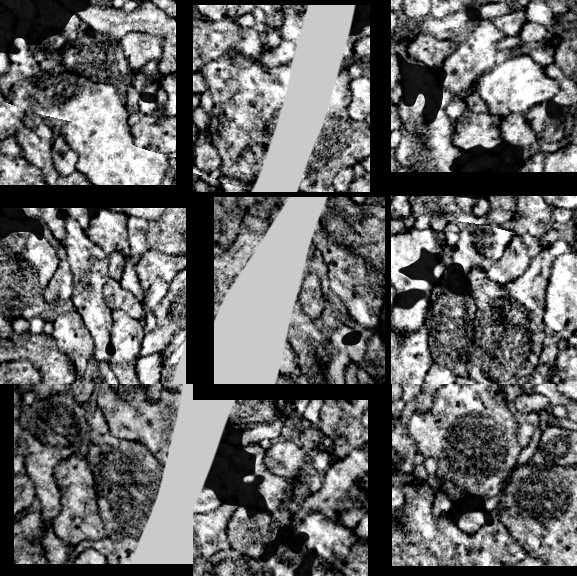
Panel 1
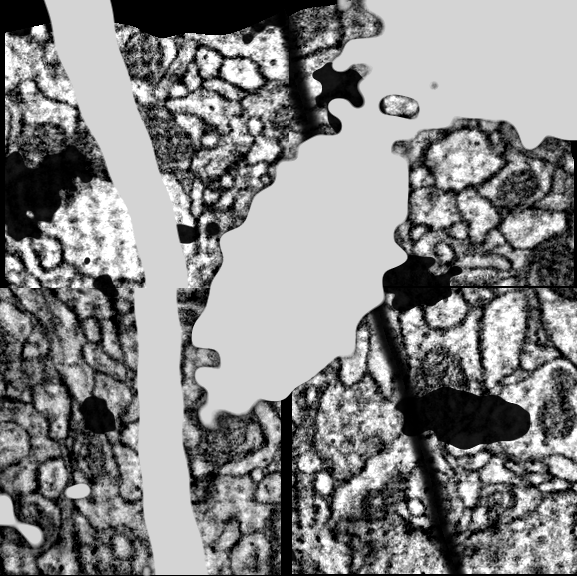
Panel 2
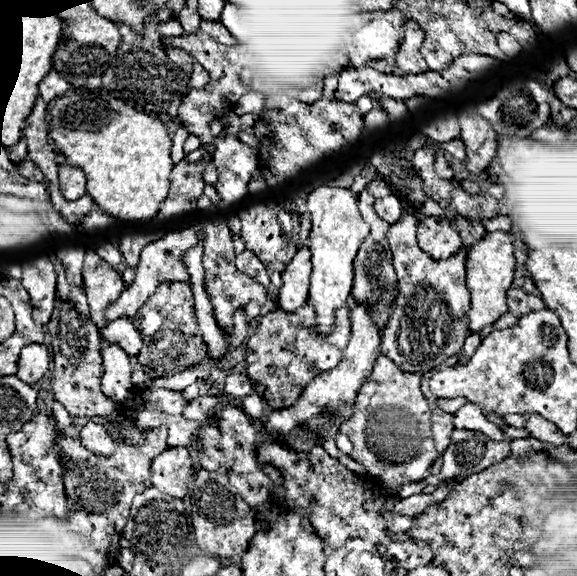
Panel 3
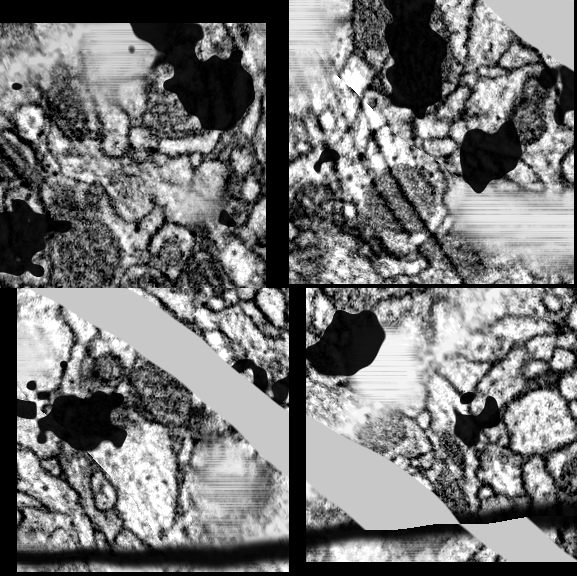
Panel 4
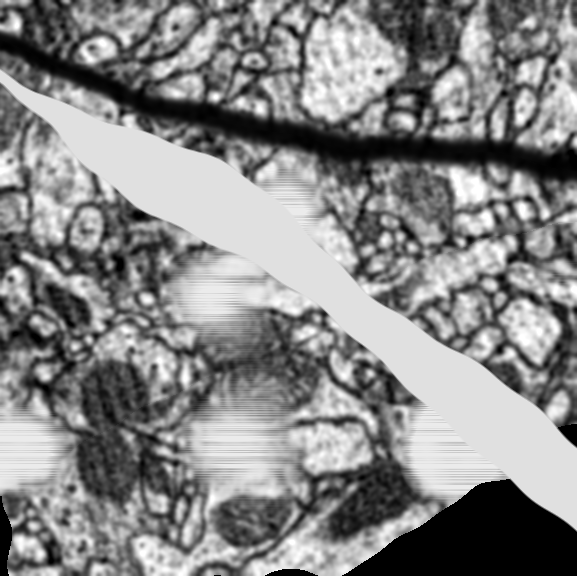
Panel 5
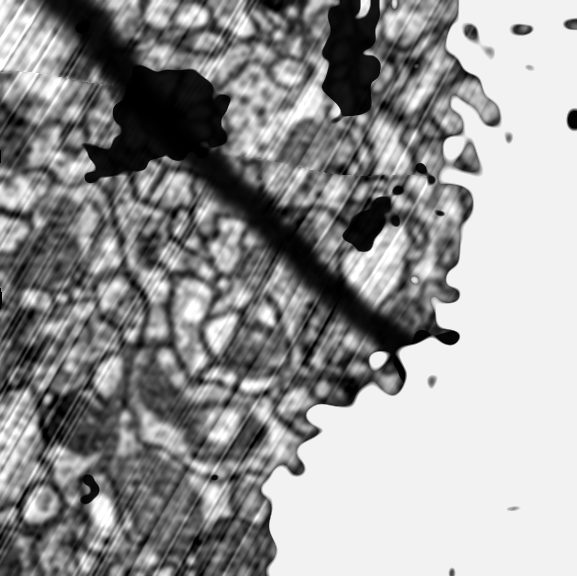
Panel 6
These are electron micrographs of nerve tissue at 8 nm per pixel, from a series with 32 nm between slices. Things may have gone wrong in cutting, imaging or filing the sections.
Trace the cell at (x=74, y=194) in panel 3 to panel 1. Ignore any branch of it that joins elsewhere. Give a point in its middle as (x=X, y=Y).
(x=66, y=159)

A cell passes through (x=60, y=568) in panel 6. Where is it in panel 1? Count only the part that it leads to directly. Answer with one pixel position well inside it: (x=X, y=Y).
(x=21, y=544)

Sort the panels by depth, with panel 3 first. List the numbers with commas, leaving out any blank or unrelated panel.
3, 2, 4, 1, 5, 6

